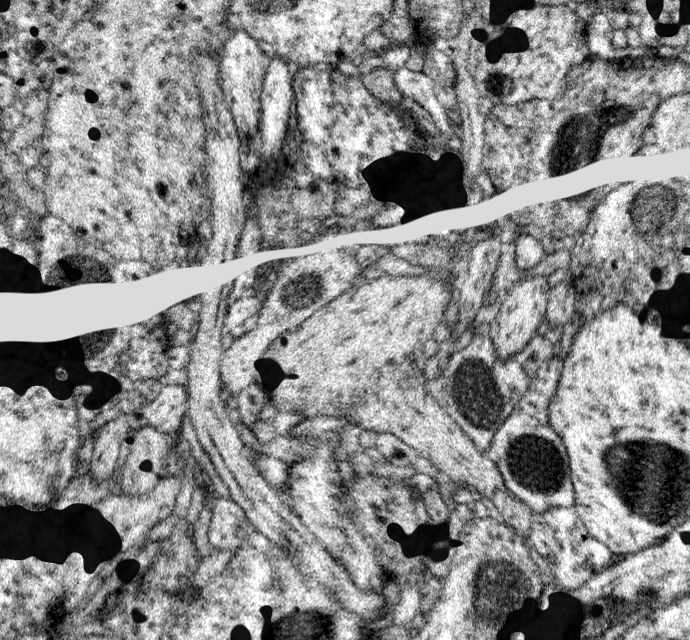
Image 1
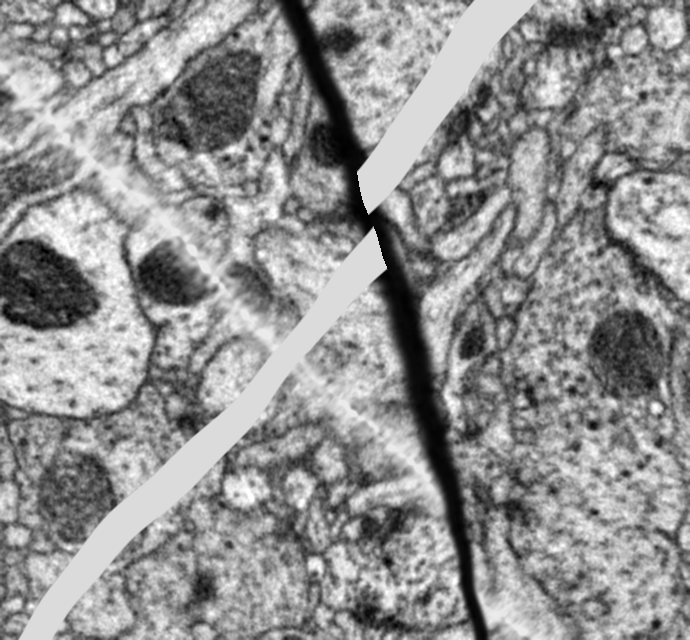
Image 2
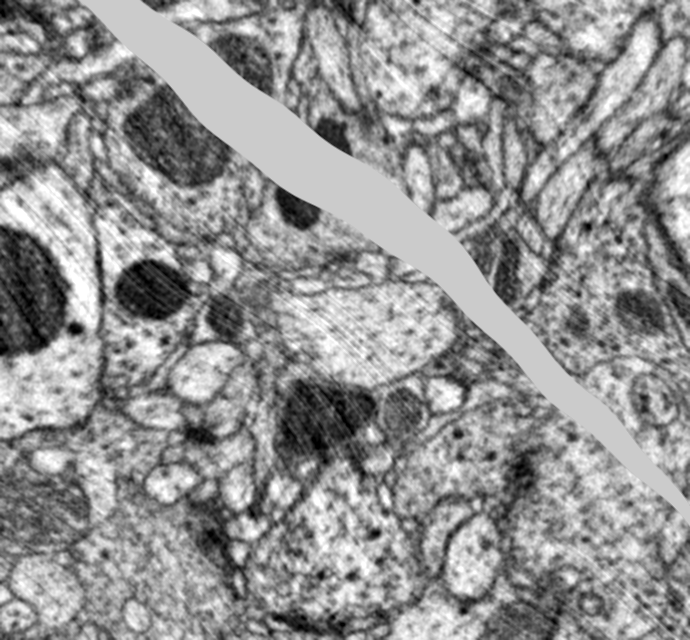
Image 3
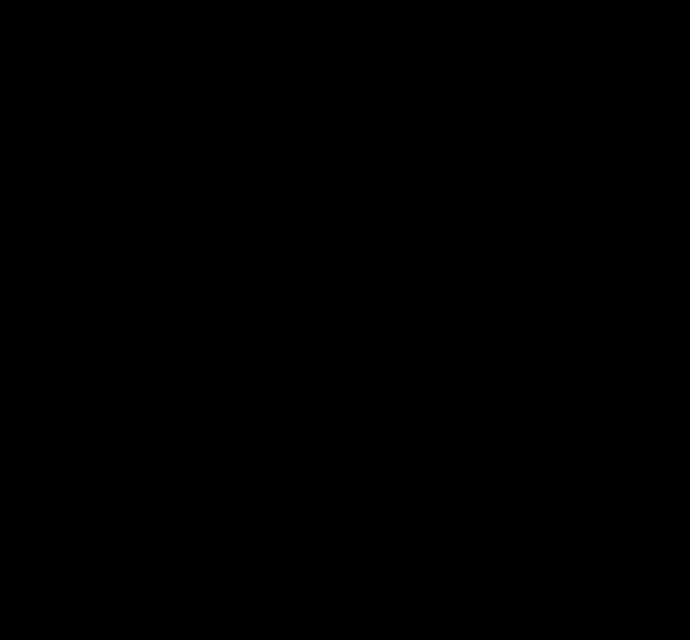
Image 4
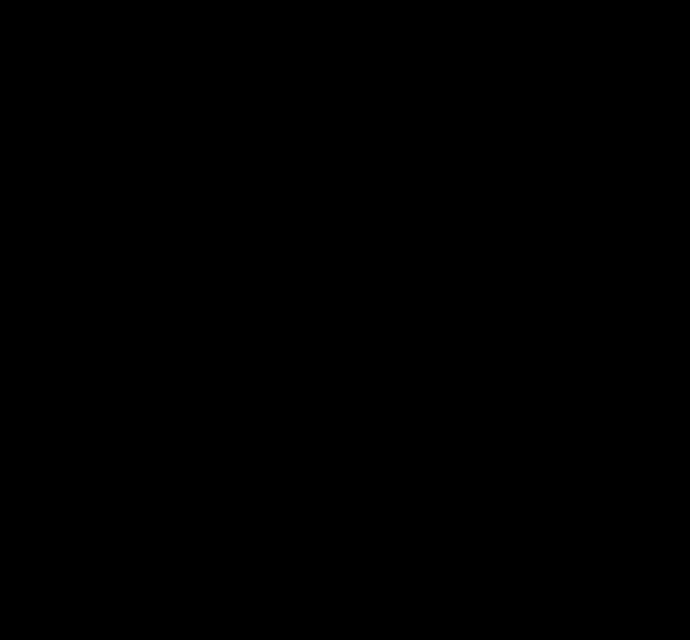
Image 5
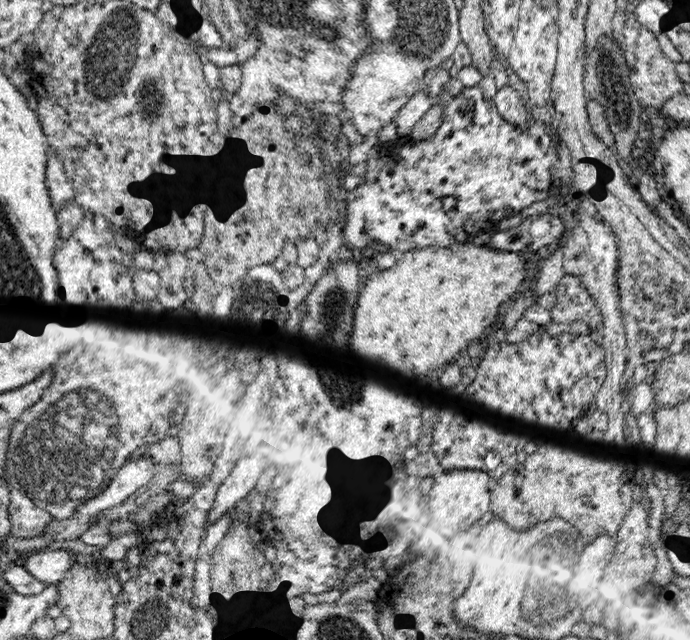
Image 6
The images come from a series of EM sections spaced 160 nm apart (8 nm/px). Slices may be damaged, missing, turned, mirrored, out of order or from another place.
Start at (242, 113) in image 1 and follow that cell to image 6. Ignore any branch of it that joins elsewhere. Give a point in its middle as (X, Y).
(463, 499)

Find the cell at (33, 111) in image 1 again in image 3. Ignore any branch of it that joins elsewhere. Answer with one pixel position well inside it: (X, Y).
(677, 529)

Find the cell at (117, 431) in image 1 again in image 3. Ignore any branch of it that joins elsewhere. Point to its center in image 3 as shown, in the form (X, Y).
(664, 76)

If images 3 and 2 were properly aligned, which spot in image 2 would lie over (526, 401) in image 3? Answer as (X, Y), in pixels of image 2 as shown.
(516, 431)

